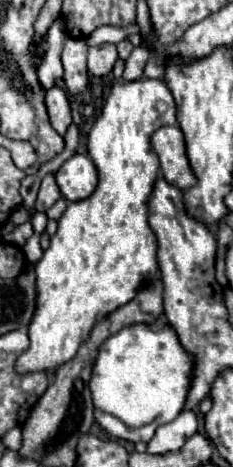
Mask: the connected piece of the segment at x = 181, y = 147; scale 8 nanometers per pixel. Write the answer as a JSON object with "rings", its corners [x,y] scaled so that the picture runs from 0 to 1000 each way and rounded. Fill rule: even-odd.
{"rings":[[[768,270],[682,274],[657,287],[648,308],[691,343],[700,381],[777,407],[811,407],[845,390],[845,381],[828,377],[828,364],[811,355],[777,274]]]}

